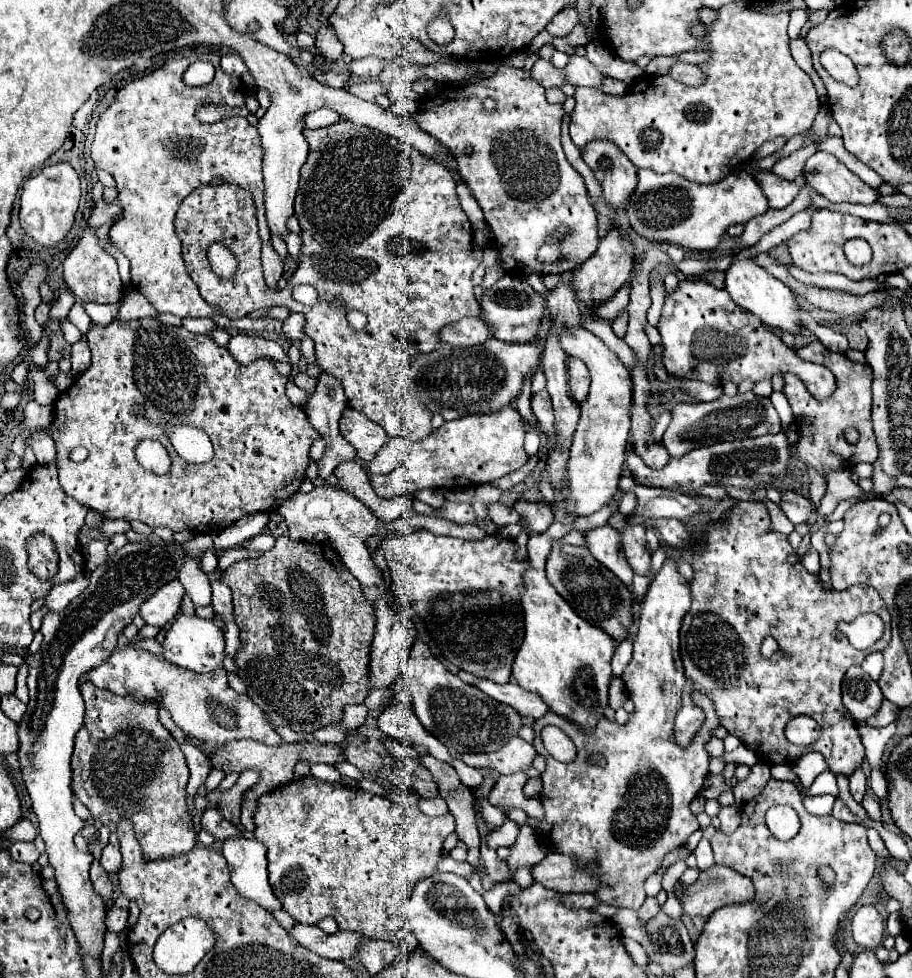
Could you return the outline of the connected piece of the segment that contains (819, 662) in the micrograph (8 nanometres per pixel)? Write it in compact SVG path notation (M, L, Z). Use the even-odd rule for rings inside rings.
M739 501L731 509L729 519L709 523L703 545L689 547L685 555L695 575L689 583L693 605L681 625L681 659L687 683L683 687L683 707L675 717L675 743L679 747L687 747L705 721L703 711L691 703L691 691L699 689L715 701L715 709L719 709L719 723L729 733L741 737L741 741L747 741L747 747L753 749L761 761L793 763L807 751L819 751L827 759L829 771L849 777L857 767L861 767L865 747L859 739L859 729L855 729L855 719L847 709L843 709L841 681L851 665L861 665L869 653L881 651L891 639L891 617L879 593L865 585L853 585L845 591L827 591L821 587L819 575L809 573L803 565L791 565L789 557L793 555L793 549L783 533L769 529L767 507L759 501ZM869 611L883 619L885 631L871 649L857 651L837 625L841 621L849 623L857 615ZM767 635L779 643L779 651L773 653L771 659L761 655L761 643ZM797 715L813 717L821 727L821 737L807 747L789 743L783 733L787 721Z

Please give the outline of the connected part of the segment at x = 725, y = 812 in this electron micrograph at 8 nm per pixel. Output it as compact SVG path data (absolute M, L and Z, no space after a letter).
M725 805L719 809L719 819L721 819L721 831L725 831L727 835L733 833L739 823L741 823L741 805Z

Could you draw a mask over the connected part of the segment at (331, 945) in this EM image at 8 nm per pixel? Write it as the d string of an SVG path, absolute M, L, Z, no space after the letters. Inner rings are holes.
M299 923L289 929L289 935L299 945L317 953L319 957L337 959L337 961L355 957L357 945L365 939L365 937L349 933L349 931L337 931L335 935L327 935L315 925L299 925Z

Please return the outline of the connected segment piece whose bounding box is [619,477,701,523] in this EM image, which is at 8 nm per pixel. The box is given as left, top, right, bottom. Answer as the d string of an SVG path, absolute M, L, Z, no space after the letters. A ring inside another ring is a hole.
M621 477L619 489L633 491L639 499L635 511L627 516L631 523L641 523L641 519L645 517L675 517L685 521L701 513L701 503L695 497L669 491L669 489L643 487L643 485L637 485L631 477Z

